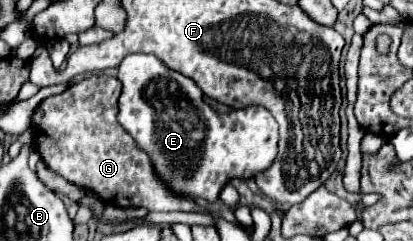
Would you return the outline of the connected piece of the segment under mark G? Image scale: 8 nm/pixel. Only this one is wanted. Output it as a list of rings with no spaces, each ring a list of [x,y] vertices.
[[[93,74],[89,78],[83,78],[81,82],[73,84],[69,90],[57,96],[45,98],[31,118],[31,128],[35,134],[35,146],[45,160],[45,164],[67,178],[69,182],[79,184],[81,188],[89,188],[101,196],[105,204],[121,206],[121,208],[147,208],[151,212],[199,212],[199,214],[211,214],[203,210],[193,198],[187,198],[183,194],[173,192],[161,178],[155,174],[155,166],[151,166],[151,158],[139,146],[135,146],[135,140],[123,130],[123,126],[117,122],[117,98],[121,94],[121,82],[117,78],[105,76],[105,74]]]

